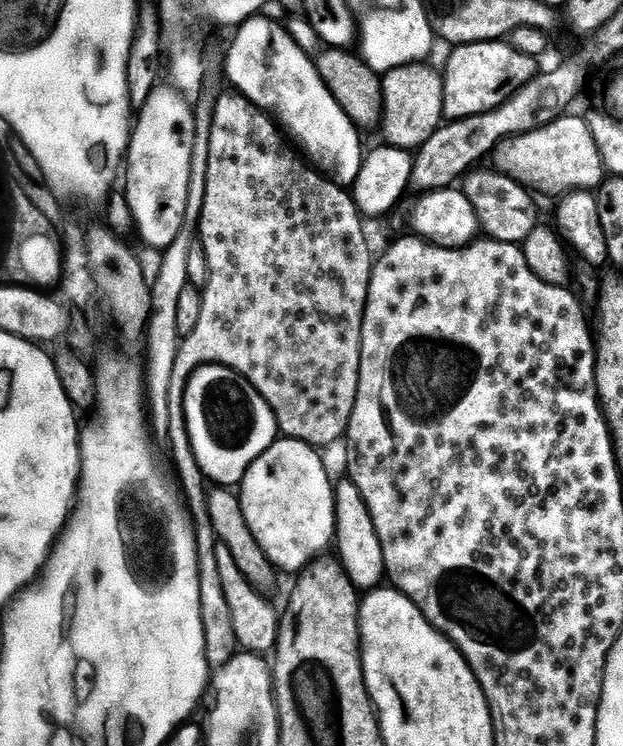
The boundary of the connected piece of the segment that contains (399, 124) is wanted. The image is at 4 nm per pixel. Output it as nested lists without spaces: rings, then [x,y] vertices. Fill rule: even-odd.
[[[427,63],[407,64],[383,73],[384,119],[382,133],[389,145],[418,150],[440,128],[444,120],[444,78]]]

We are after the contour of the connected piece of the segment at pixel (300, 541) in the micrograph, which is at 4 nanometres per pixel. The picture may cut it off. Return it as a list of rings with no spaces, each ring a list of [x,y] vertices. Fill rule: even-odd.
[[[278,438],[249,466],[244,479],[238,485],[240,505],[242,506],[242,514],[246,514],[246,523],[249,524],[250,530],[254,530],[254,538],[258,538],[258,542],[262,546],[262,550],[266,550],[270,562],[276,565],[281,573],[292,572],[291,574],[299,574],[303,572],[313,560],[325,555],[333,547],[336,539],[336,494],[334,491],[334,480],[328,477],[328,472],[324,469],[324,460],[320,456],[323,455],[306,442]]]

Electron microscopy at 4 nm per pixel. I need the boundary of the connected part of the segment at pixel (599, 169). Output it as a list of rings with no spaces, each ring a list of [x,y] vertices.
[[[565,114],[554,122],[521,136],[509,136],[496,147],[494,153],[495,171],[509,176],[517,184],[523,184],[533,193],[544,196],[563,197],[570,192],[595,190],[606,179],[606,165],[600,148],[594,142],[585,117]]]

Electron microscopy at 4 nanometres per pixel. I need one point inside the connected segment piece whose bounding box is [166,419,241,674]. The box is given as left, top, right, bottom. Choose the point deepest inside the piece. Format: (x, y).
(221, 645)

